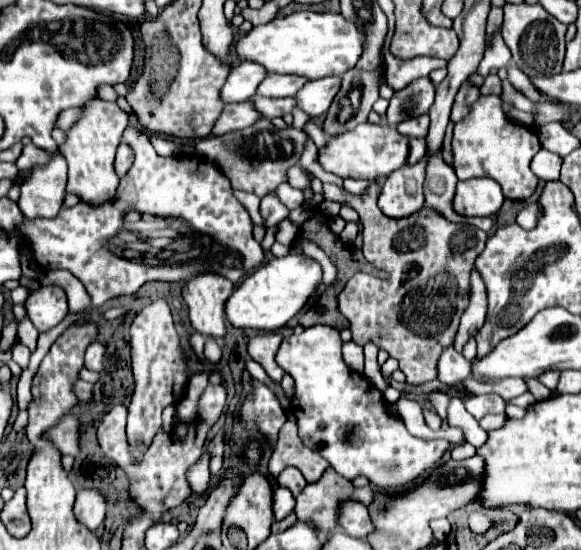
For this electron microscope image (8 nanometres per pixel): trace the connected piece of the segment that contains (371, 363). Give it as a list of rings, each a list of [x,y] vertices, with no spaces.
[[[365,344],[363,350],[365,350],[365,372],[363,372],[363,374],[365,374],[377,388],[381,388],[381,390],[385,392],[389,386],[383,384],[383,376],[381,376],[381,372],[379,372],[379,364],[377,364],[377,352],[379,352],[379,348],[373,346],[373,344]]]

